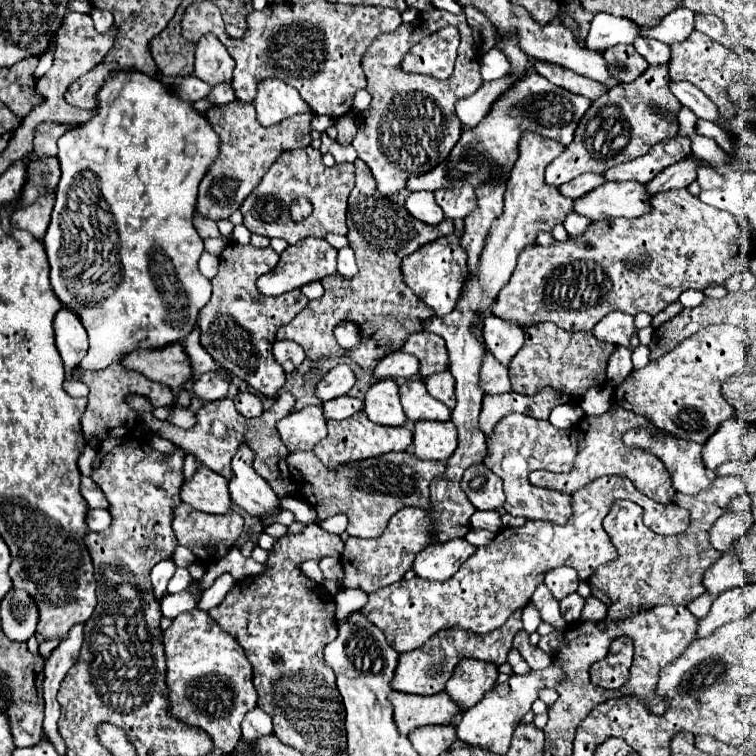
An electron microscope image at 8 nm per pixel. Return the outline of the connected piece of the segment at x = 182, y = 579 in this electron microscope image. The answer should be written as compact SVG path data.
M179 567L179 569L175 571L175 575L171 577L171 581L169 581L169 587L167 587L167 593L179 593L179 591L187 589L187 585L189 585L191 581L193 581L193 579L191 579L189 571L187 571L185 567Z

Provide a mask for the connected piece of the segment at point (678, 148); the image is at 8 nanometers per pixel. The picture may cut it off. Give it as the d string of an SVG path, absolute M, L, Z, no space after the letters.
M677 135L673 139L667 139L663 143L653 145L645 155L619 163L617 167L611 167L605 171L607 181L637 181L637 183L649 183L659 171L665 167L685 159L691 153L691 139Z

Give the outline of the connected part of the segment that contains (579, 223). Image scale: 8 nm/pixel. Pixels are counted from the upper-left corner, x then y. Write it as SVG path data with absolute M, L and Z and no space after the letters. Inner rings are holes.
M569 213L567 219L563 221L563 225L565 225L565 229L567 229L567 233L569 233L571 239L581 237L583 231L589 227L589 223L591 223L591 221L589 221L587 217L581 217L581 215L577 215L577 213Z

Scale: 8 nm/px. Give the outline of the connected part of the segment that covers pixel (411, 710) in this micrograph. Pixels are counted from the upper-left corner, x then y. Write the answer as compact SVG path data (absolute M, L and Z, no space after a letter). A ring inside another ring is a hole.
M393 691L389 695L393 703L393 719L397 723L397 729L403 735L409 735L413 729L423 725L443 725L459 717L463 711L449 699L445 691L441 695L401 695L399 691Z

